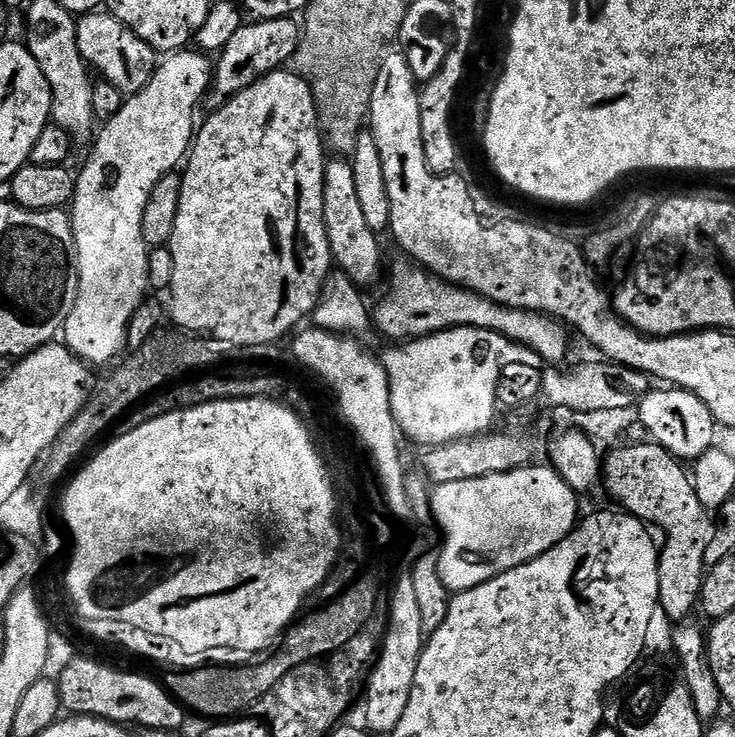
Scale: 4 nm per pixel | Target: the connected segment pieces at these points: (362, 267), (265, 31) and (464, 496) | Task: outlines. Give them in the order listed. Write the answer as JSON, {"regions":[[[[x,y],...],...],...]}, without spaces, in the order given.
{"regions":[[[[332,158],[325,163],[324,179],[324,229],[330,242],[332,259],[337,269],[343,270],[357,286],[372,284],[380,276],[380,244],[377,233],[370,230],[358,202],[354,183],[354,170],[344,158]]],[[[295,19],[256,20],[248,23],[240,27],[238,34],[234,34],[234,38],[230,38],[230,42],[226,42],[224,49],[215,57],[212,87],[202,101],[205,109],[215,109],[221,101],[230,100],[249,88],[255,80],[287,65],[300,45],[302,28]]],[[[525,466],[513,472],[499,472],[466,482],[446,482],[431,489],[432,519],[444,535],[444,545],[438,548],[438,574],[446,582],[449,593],[465,592],[474,586],[489,584],[498,574],[514,570],[558,546],[576,529],[581,515],[578,494],[551,466]]]]}

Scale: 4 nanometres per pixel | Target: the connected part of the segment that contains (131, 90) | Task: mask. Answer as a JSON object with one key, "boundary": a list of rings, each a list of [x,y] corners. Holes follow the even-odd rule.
{"boundary":[[[100,10],[81,15],[76,22],[76,41],[89,69],[109,80],[125,97],[141,92],[158,67],[158,53],[138,34],[134,34],[111,11]],[[97,68],[97,69],[96,69]]]}

